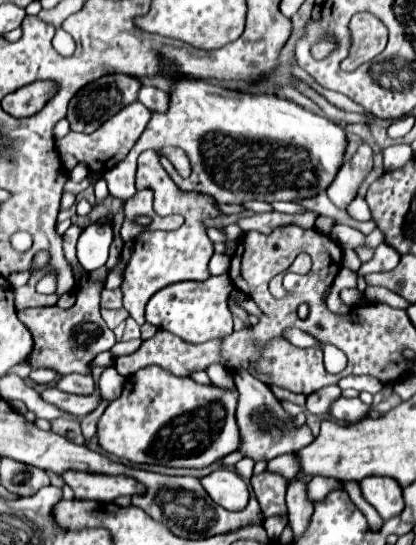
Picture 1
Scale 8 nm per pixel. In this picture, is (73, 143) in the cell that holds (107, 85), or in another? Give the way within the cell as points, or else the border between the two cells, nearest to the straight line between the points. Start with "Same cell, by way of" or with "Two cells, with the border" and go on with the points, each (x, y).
Two cells, with the border (72, 131), (91, 134), (98, 130), (102, 124), (107, 123), (109, 119), (112, 119), (112, 116), (118, 114), (122, 108), (126, 108)

